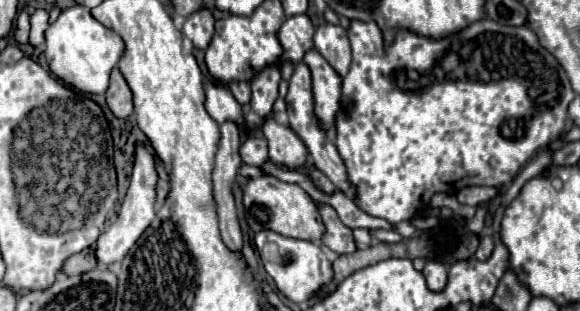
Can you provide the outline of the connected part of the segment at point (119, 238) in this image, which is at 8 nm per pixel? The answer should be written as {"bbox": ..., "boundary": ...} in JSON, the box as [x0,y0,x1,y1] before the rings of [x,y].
{"bbox":[94,146,156,266],"boundary":[[[136,146],[136,160],[134,160],[134,172],[130,178],[130,186],[126,192],[126,198],[122,202],[122,208],[118,212],[118,220],[96,240],[94,246],[94,256],[98,260],[100,266],[108,266],[114,262],[120,262],[124,258],[124,254],[134,246],[134,242],[140,238],[140,234],[148,228],[148,222],[152,222],[156,210],[154,210],[154,202],[156,202],[156,166],[154,166],[154,156],[142,146]]]}

